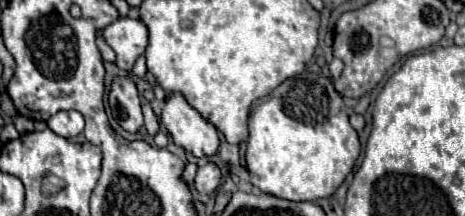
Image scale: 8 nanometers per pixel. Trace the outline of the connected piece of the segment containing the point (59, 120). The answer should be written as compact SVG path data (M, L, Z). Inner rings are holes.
M59 111L47 121L49 129L61 137L77 137L83 131L83 115L79 111Z

